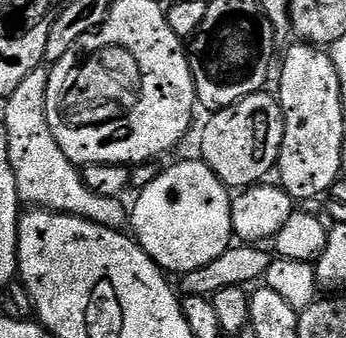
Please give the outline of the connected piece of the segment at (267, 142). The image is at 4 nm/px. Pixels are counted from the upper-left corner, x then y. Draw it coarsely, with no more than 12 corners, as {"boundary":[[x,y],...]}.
{"boundary":[[260,91],[212,112],[202,160],[231,191],[264,180],[283,109]]}

